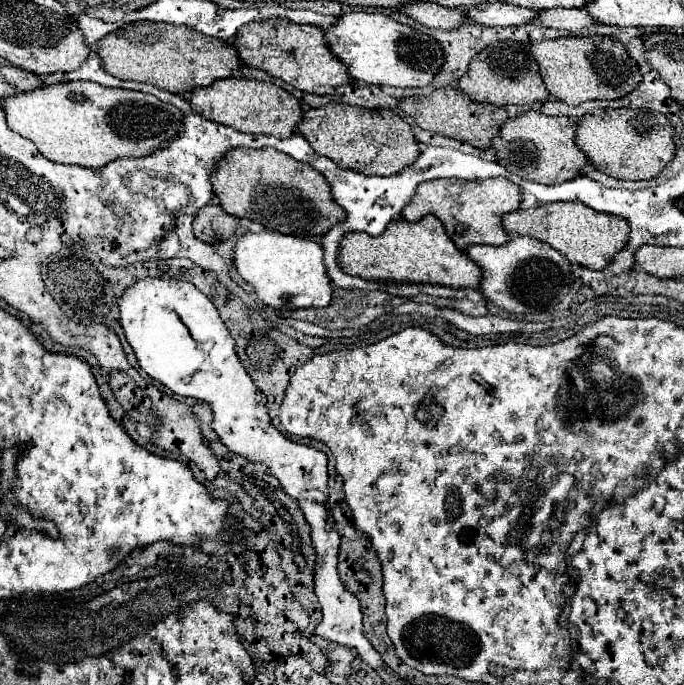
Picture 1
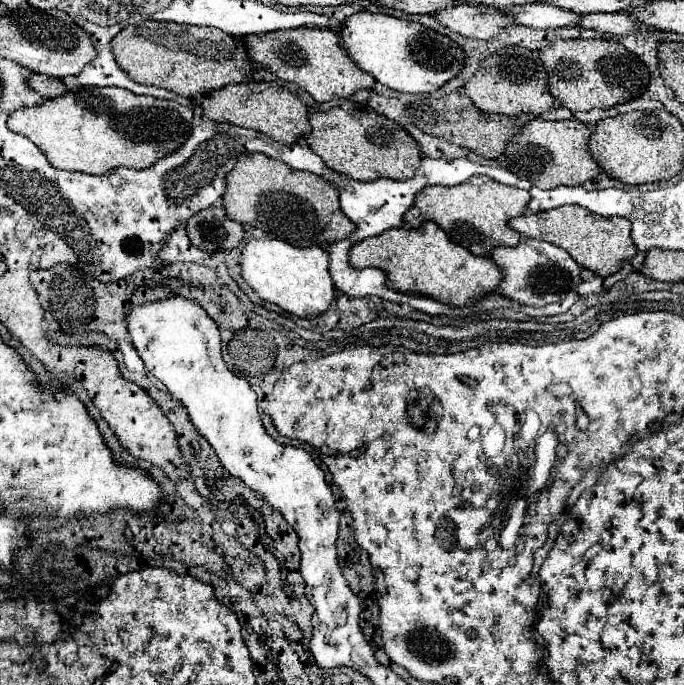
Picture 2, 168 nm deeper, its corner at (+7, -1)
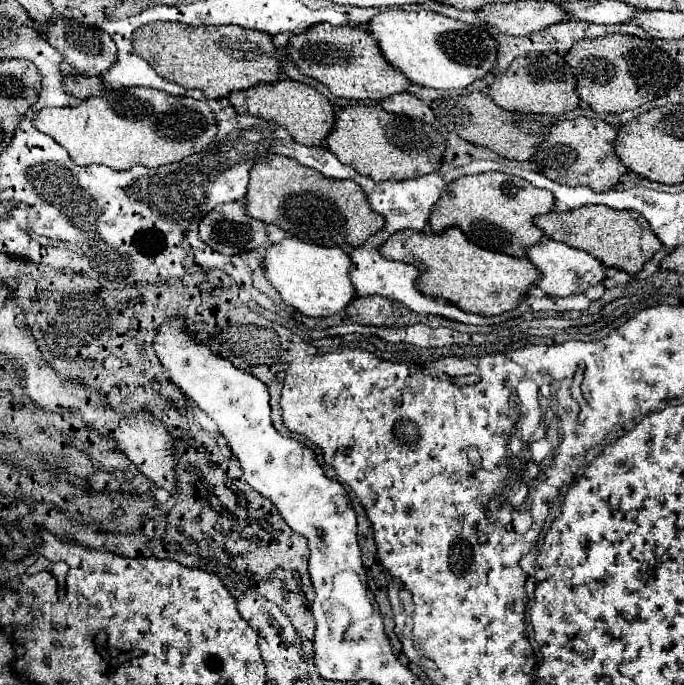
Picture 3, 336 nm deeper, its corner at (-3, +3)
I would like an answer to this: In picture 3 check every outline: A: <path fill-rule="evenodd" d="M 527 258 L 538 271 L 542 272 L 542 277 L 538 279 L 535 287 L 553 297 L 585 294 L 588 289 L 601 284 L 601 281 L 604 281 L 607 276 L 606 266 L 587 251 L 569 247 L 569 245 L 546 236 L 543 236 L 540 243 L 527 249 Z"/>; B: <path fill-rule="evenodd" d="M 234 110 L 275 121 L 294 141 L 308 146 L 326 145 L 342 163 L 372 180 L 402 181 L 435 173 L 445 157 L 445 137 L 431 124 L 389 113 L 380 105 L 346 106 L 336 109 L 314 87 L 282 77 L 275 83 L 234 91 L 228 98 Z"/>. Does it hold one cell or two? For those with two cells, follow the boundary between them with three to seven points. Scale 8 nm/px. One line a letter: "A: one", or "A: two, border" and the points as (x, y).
A: one
B: two, border (337, 109), (335, 121), (324, 139), (325, 144)

